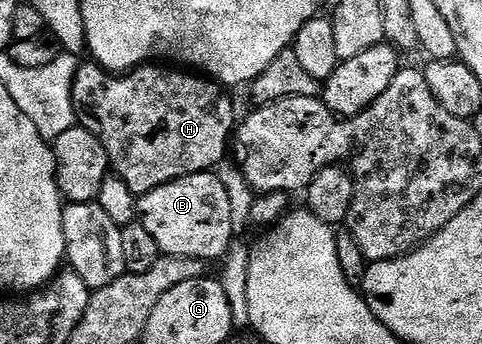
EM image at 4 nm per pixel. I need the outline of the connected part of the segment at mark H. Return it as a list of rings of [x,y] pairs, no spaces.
[[[160,63],[139,65],[127,73],[109,73],[101,65],[87,64],[77,68],[72,84],[72,102],[79,128],[90,130],[102,147],[106,147],[109,166],[132,193],[149,193],[174,179],[215,170],[227,158],[224,157],[227,153],[229,156],[238,116],[228,94],[231,92],[225,86],[207,76]]]

